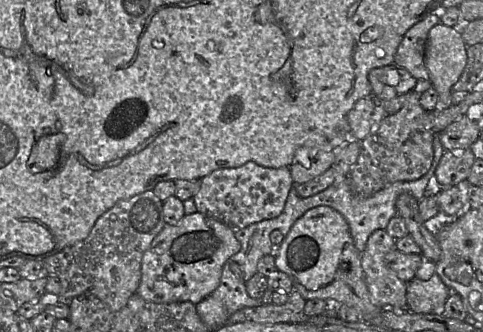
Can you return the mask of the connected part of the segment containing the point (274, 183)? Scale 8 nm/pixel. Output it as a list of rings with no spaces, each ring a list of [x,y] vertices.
[[[249,161],[238,167],[220,168],[204,176],[193,199],[197,211],[202,214],[218,219],[231,228],[243,228],[280,215],[293,184],[288,167],[264,167]]]

